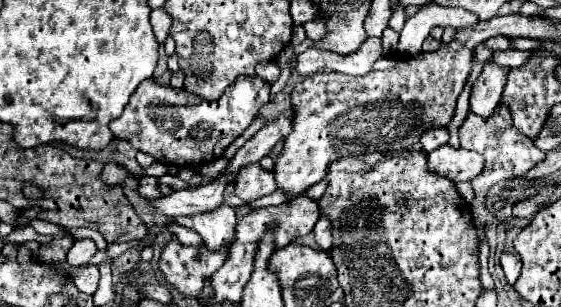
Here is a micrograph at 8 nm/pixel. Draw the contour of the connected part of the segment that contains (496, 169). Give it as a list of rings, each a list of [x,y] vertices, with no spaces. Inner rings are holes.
[[[497,107],[495,115],[491,119],[481,119],[477,115],[467,115],[467,119],[463,121],[461,129],[459,129],[459,137],[461,137],[461,147],[463,149],[471,149],[471,151],[479,151],[485,157],[485,169],[479,177],[475,177],[471,181],[473,189],[475,189],[475,201],[471,203],[471,211],[475,221],[485,227],[487,223],[493,223],[495,217],[491,215],[491,211],[485,209],[485,195],[489,191],[491,185],[495,185],[497,181],[503,179],[513,179],[513,177],[521,177],[525,175],[529,169],[533,169],[539,161],[545,159],[545,151],[537,149],[535,143],[521,135],[519,131],[513,129],[511,125],[511,117],[509,117],[509,109],[507,107]],[[475,123],[479,123],[479,127],[475,127]]]

